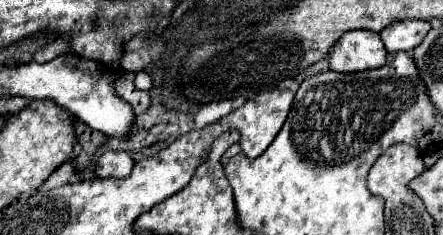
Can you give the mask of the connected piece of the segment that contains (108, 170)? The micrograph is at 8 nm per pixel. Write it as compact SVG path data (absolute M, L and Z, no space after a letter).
M104 151L98 157L96 163L96 177L106 179L106 177L128 177L134 167L134 161L128 153L124 151Z

